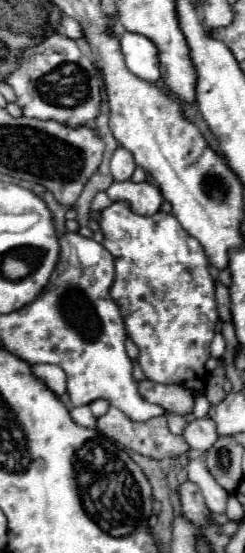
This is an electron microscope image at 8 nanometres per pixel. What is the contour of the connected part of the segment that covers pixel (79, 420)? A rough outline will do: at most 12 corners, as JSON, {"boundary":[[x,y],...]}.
{"boundary":[[76,406],[70,416],[80,426],[96,428],[88,406]]}

